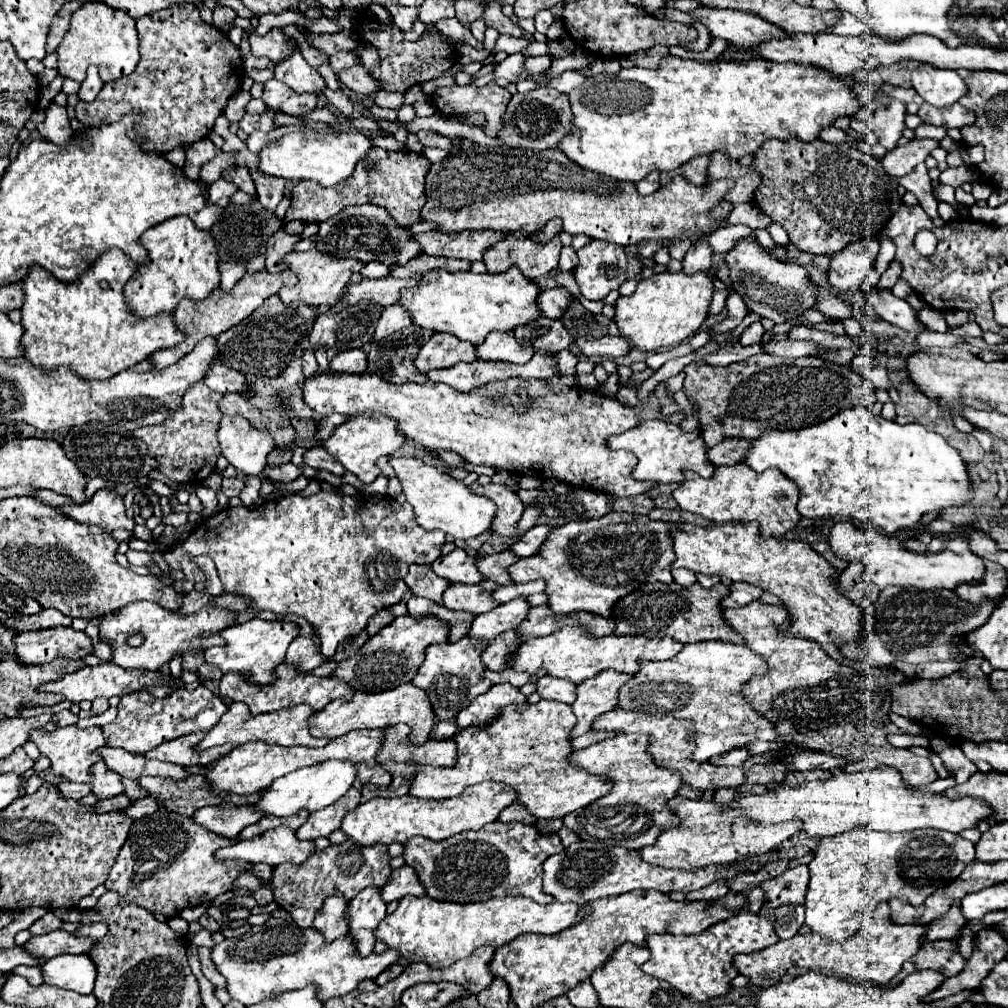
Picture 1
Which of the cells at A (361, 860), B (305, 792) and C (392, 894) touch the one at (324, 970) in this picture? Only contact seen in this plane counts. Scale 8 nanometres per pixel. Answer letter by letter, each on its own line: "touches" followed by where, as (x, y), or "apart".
A: touches (301, 926)
B: apart
C: apart

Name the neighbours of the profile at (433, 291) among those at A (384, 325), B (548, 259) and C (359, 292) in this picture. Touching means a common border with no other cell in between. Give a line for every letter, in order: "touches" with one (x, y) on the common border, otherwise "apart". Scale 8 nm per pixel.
A: touches (405, 311)
B: touches (509, 268)
C: touches (406, 287)

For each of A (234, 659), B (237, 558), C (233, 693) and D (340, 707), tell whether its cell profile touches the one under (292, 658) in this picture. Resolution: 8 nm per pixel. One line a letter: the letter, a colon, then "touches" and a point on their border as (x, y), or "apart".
A: touches (288, 647)
B: touches (321, 652)
C: touches (295, 668)
D: apart

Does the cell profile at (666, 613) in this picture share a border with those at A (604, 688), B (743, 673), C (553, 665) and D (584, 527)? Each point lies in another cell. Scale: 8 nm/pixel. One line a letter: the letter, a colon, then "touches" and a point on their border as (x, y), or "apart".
A: apart
B: touches (714, 639)
C: touches (649, 637)
D: touches (636, 589)

